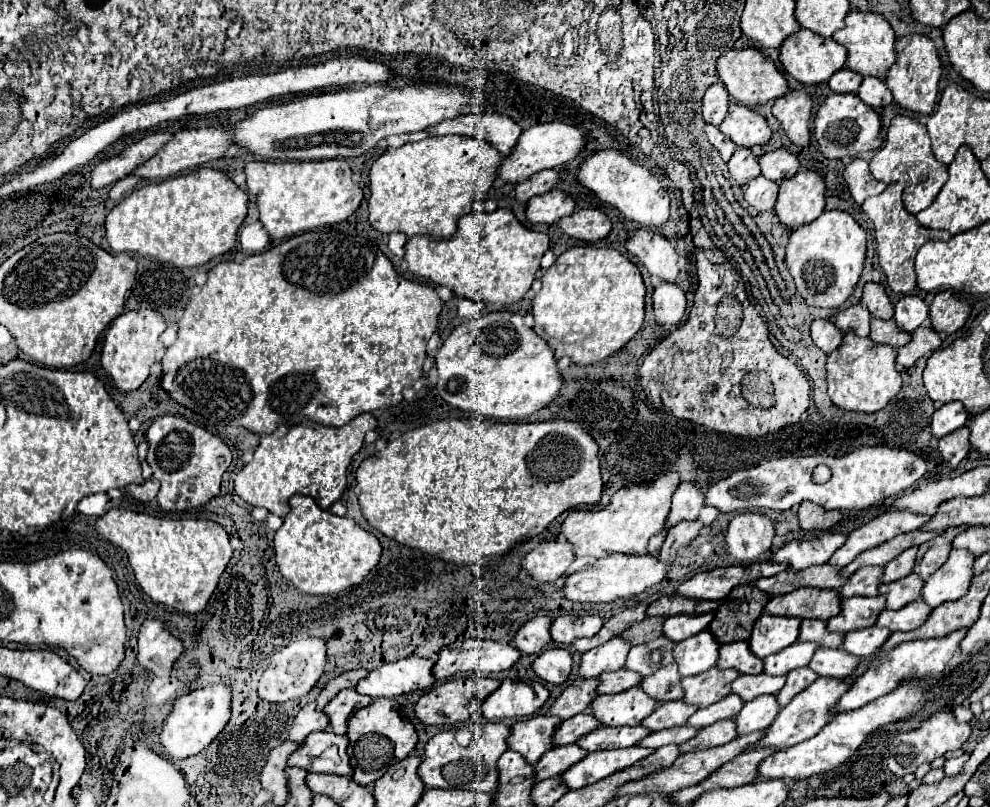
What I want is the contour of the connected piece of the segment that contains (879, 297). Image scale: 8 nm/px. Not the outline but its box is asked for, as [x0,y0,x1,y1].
[860,282,892,320]

